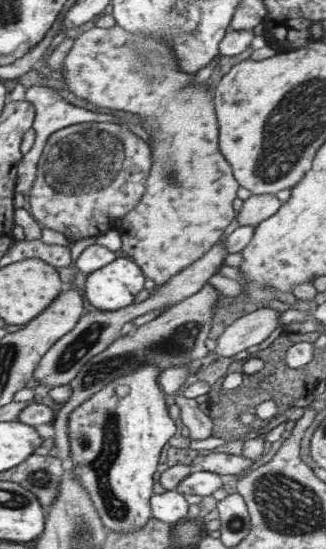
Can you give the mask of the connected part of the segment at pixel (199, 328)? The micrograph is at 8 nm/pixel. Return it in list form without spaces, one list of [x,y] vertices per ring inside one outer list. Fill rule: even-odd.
[[[204,284],[194,295],[178,301],[146,324],[136,327],[133,334],[119,336],[104,351],[90,357],[67,383],[72,390],[71,396],[66,402],[61,403],[52,415],[54,446],[57,449],[55,458],[60,459],[65,465],[69,464],[69,445],[65,427],[70,411],[76,409],[96,391],[101,391],[113,379],[126,375],[142,364],[154,364],[162,371],[164,368],[186,364],[208,355],[209,351],[204,346],[204,341],[208,337],[211,317],[214,315],[219,294],[210,284]]]

